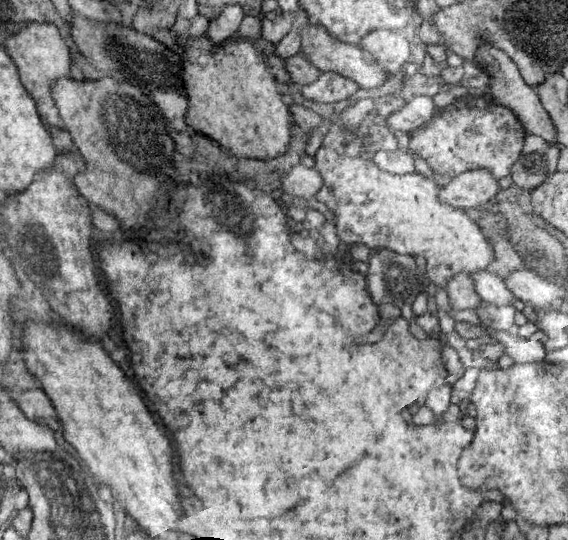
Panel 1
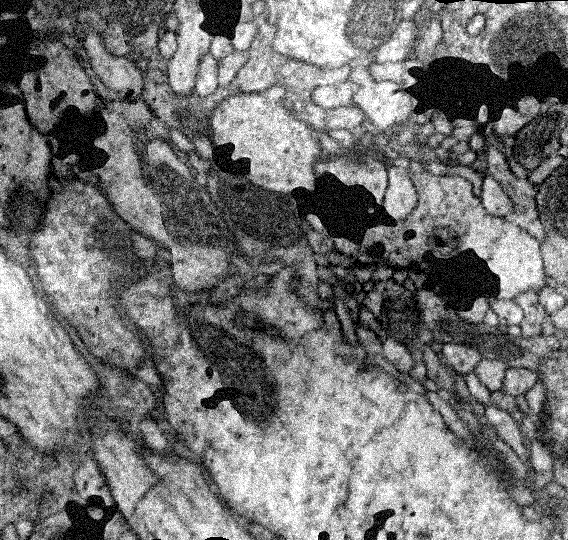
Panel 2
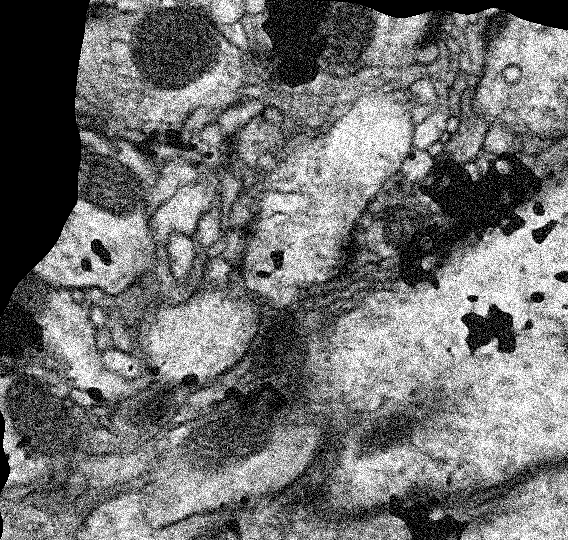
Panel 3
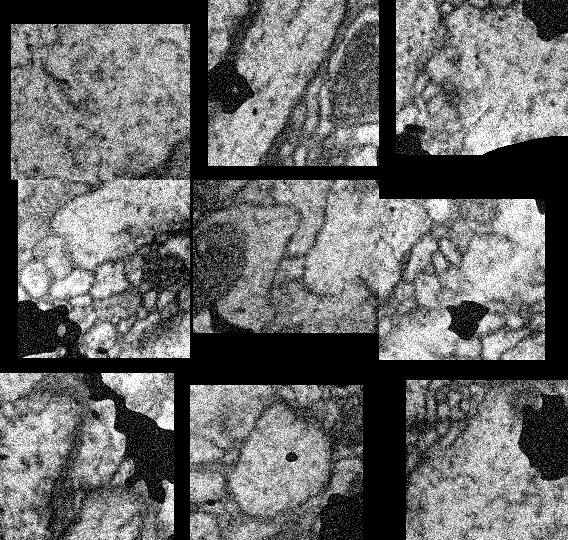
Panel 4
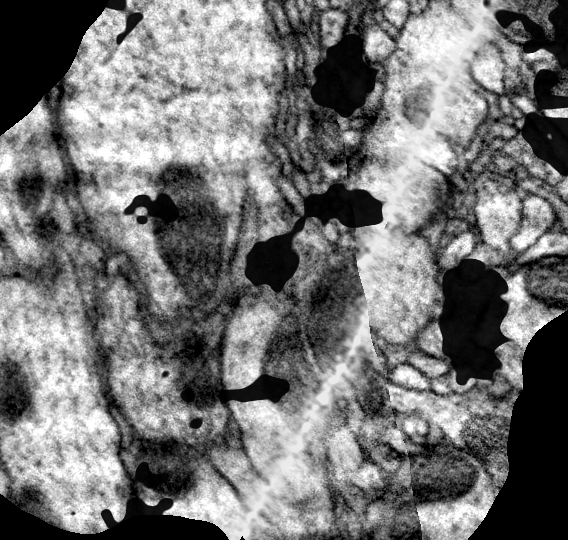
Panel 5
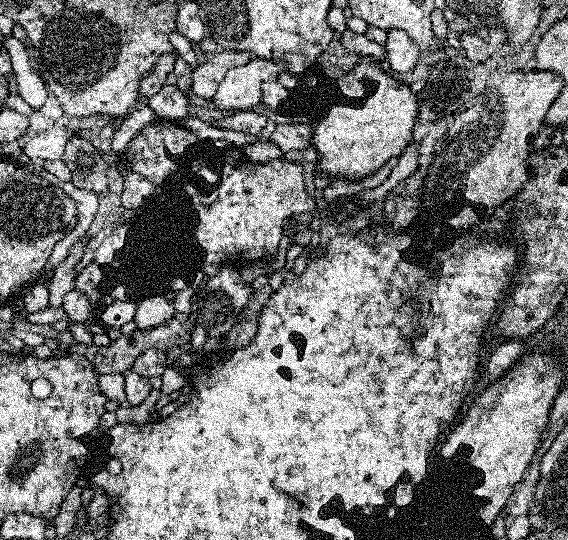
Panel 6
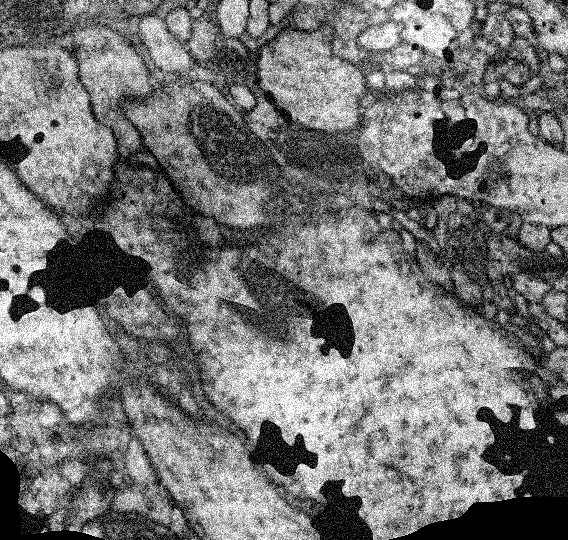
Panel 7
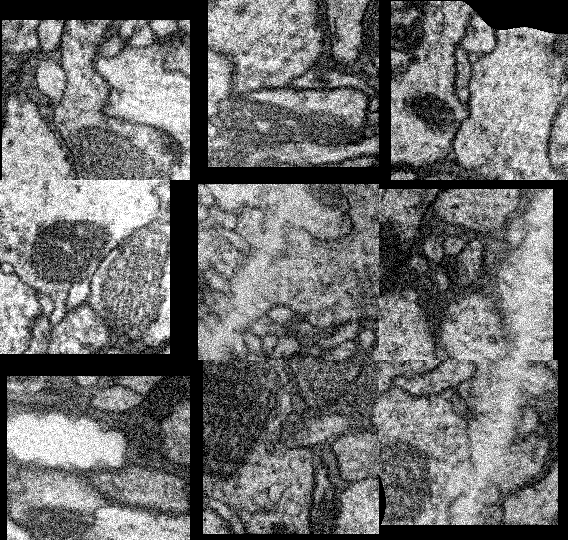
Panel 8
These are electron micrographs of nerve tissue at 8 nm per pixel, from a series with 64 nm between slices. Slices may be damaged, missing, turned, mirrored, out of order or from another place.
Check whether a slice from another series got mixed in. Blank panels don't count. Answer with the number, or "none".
8

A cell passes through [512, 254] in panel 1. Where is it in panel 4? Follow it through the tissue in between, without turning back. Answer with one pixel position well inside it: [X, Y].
[51, 250]

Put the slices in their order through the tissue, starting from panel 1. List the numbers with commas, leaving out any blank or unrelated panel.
1, 4, 6, 3, 7, 2, 5

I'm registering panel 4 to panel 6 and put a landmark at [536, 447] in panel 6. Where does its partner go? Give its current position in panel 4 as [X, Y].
[327, 42]

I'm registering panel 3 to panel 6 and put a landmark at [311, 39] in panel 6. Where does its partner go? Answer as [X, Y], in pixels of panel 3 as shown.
[118, 274]

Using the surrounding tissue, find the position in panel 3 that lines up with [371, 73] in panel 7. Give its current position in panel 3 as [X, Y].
[213, 271]

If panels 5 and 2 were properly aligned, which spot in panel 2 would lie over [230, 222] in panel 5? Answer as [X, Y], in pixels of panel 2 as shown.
[272, 352]

